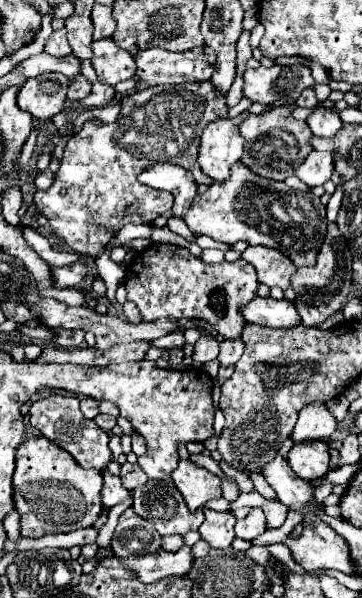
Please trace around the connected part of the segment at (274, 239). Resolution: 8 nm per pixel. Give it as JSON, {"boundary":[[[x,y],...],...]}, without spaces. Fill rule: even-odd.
{"boundary":[[[237,163],[233,165],[233,175],[229,181],[213,183],[205,193],[195,197],[183,221],[193,235],[207,235],[229,245],[237,241],[245,241],[249,245],[265,245],[285,253],[297,267],[313,265],[317,247],[321,245],[327,227],[325,207],[321,199],[313,197],[311,191],[303,193],[291,189],[287,197],[283,195],[283,205],[273,205],[273,201],[269,201],[269,195],[261,195],[263,191],[257,189],[267,189],[267,181],[259,175],[253,175],[245,165]]]}

